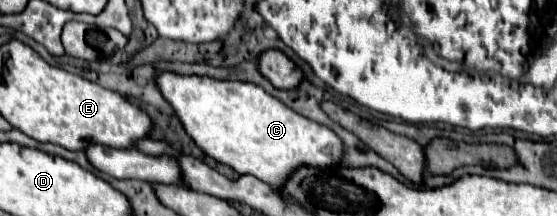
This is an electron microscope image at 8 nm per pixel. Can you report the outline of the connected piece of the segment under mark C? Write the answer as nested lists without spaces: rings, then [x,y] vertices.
[[[160,72],[156,82],[164,98],[172,102],[190,138],[208,156],[232,166],[238,174],[252,174],[272,188],[282,188],[300,166],[328,168],[342,164],[344,144],[336,132],[300,116],[252,82],[178,76],[172,72]]]

